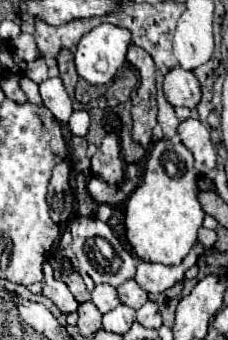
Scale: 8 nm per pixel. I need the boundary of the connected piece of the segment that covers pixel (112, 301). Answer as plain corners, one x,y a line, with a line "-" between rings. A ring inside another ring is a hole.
102,283
102,285
94,287
94,291
92,291
92,303
98,307
100,313
108,313
110,309
114,309
120,303
120,299
118,299
116,289
112,285

